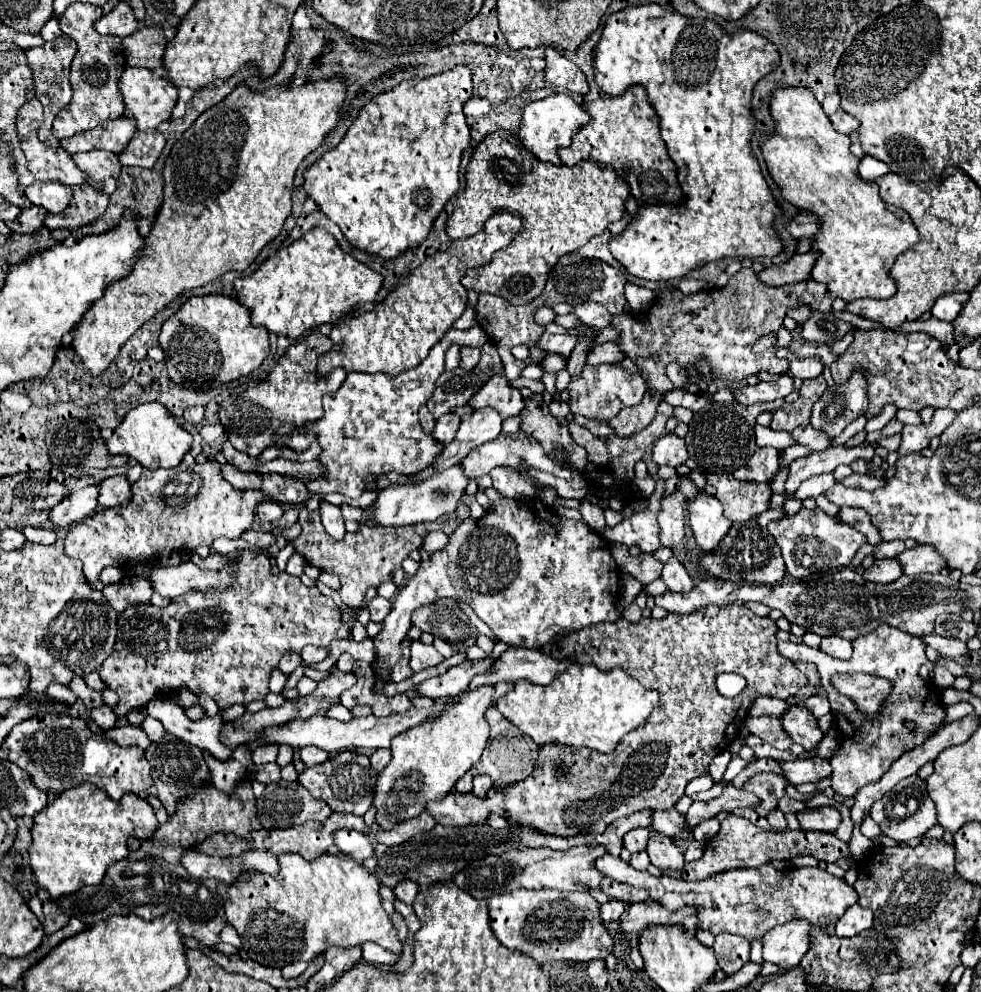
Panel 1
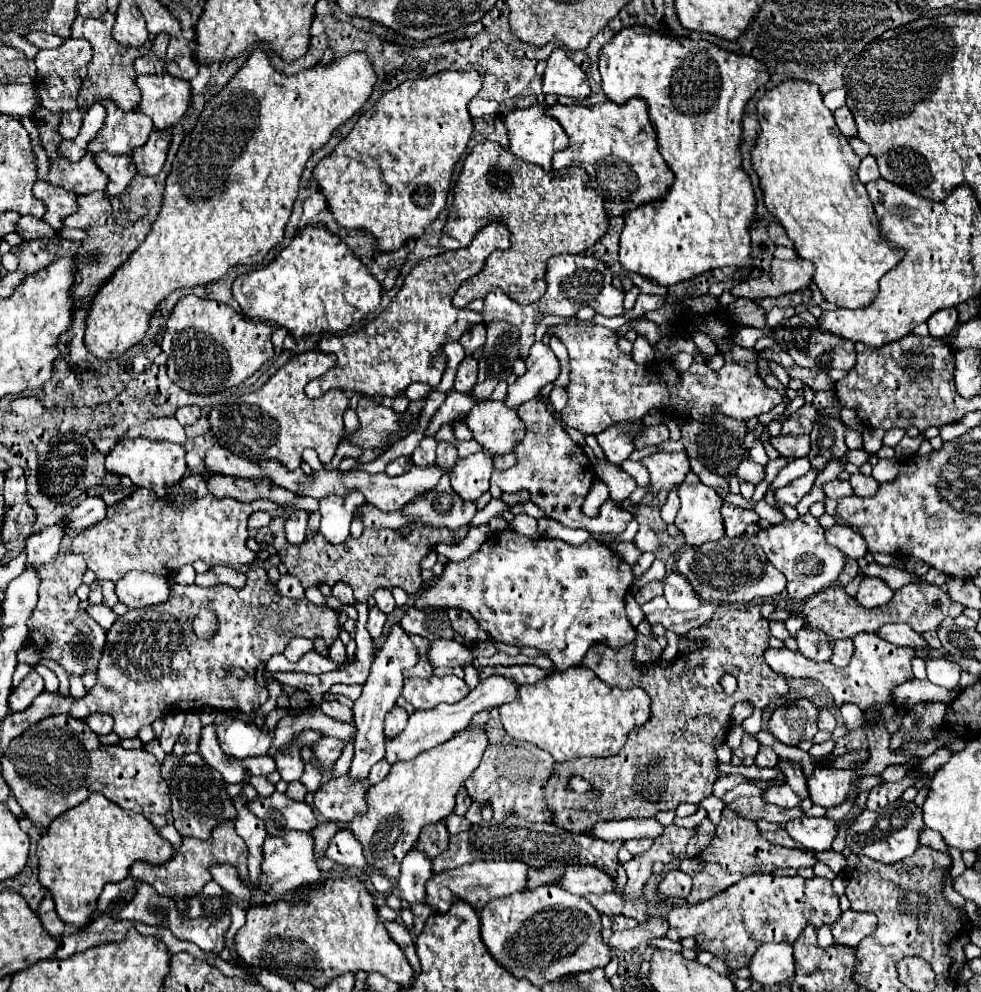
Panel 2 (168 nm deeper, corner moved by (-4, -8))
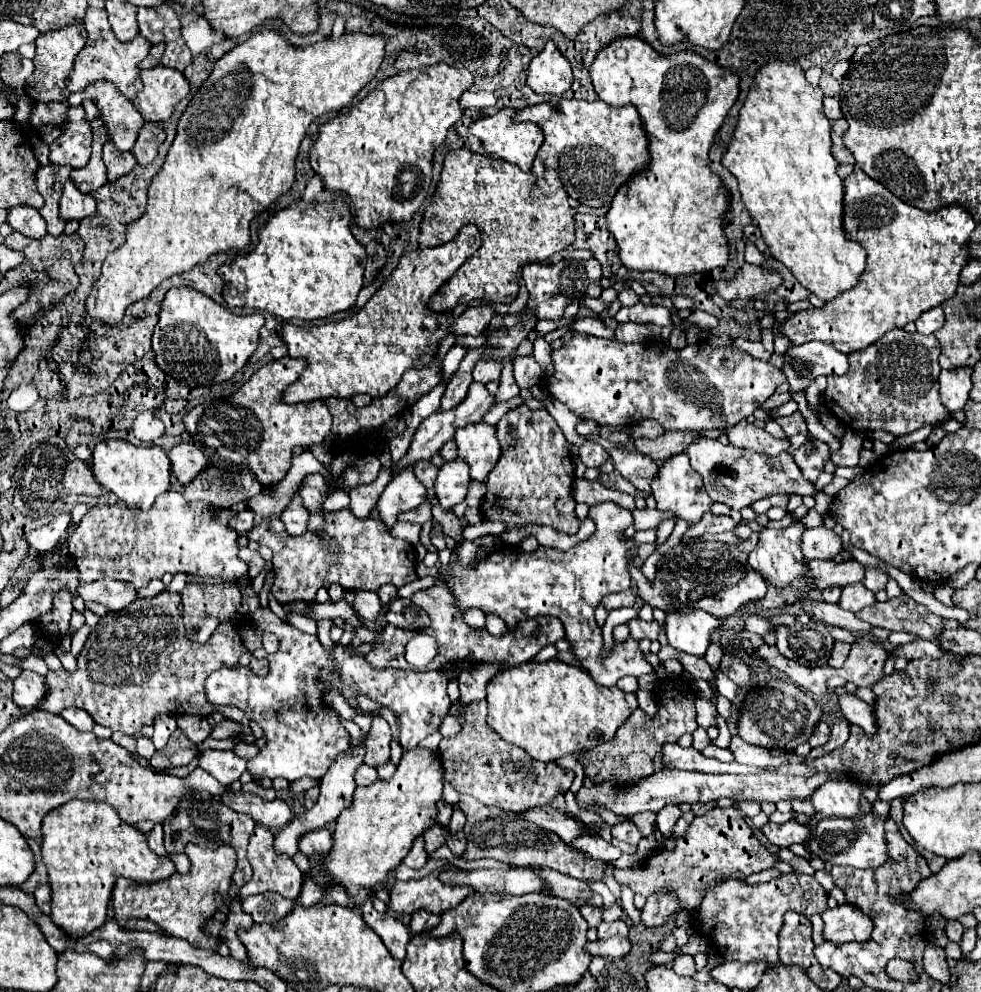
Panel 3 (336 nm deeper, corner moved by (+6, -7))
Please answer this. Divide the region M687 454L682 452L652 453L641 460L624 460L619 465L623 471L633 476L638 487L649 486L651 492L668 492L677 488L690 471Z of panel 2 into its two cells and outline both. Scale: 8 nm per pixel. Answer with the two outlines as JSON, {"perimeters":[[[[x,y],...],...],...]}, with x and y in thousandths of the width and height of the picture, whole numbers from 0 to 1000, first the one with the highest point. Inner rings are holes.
{"perimeters":[[[[695,456],[665,457],[653,462],[653,468],[661,474],[664,496],[681,496],[690,492],[703,475],[700,458]]],[[[642,462],[636,464],[634,468],[631,469],[635,475],[639,476],[642,480],[645,480],[646,484],[649,486],[650,491],[660,491],[663,488],[663,480],[661,474],[653,468],[653,465],[643,464]]]]}

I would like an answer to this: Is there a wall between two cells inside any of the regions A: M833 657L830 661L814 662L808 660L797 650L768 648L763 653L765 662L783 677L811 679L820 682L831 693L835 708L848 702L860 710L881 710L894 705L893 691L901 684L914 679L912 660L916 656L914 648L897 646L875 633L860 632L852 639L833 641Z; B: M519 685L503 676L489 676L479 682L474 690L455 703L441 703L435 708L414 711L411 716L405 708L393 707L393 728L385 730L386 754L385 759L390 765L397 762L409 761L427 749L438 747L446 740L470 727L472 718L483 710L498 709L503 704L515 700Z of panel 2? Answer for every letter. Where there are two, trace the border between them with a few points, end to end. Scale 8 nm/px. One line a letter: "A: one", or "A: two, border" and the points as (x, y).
A: two, border (852, 639), (853, 653), (850, 660), (844, 666), (835, 665), (830, 660)
B: two, border (409, 716), (403, 729), (392, 738), (386, 739)

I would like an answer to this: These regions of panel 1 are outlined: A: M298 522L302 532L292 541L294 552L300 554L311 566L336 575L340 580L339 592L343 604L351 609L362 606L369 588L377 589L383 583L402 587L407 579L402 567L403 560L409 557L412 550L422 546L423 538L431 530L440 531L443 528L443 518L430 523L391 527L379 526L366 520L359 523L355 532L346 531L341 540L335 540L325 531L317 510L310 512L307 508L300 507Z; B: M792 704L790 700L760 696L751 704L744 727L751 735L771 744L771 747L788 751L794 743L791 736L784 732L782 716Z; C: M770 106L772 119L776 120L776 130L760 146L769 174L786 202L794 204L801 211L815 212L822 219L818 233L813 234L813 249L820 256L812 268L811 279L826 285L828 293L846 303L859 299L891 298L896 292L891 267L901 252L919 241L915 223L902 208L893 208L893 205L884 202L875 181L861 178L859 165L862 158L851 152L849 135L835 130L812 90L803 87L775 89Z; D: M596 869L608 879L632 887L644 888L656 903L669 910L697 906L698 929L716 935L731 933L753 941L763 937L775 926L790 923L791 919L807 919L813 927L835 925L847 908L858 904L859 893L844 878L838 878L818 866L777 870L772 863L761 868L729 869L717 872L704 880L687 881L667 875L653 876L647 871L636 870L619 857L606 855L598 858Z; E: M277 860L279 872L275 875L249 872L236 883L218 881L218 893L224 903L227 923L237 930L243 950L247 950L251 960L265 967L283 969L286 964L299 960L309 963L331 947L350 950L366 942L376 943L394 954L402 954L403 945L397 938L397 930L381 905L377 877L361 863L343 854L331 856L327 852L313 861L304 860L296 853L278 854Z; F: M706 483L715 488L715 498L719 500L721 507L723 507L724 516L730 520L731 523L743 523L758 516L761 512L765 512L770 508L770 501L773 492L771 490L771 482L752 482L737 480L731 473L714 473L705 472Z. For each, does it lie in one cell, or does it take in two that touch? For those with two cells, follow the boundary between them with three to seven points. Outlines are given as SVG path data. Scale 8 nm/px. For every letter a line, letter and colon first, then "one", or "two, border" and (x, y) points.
A: one
B: two, border (749, 715), (768, 714), (781, 716)
C: one
D: one
E: one
F: one

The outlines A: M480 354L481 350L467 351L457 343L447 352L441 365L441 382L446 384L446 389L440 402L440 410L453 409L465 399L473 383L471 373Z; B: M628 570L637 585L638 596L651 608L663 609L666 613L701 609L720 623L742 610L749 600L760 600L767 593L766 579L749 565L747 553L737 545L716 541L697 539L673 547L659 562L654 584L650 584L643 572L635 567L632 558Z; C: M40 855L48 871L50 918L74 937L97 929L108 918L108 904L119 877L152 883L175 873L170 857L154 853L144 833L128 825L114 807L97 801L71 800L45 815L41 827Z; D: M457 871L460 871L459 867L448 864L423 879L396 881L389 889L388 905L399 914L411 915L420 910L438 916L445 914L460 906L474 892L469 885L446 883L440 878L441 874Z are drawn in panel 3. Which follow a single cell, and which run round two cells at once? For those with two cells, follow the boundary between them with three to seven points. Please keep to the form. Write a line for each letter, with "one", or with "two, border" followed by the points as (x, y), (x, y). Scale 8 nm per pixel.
A: two, border (469, 351), (461, 359), (452, 377), (445, 383)
B: one
C: one
D: one

